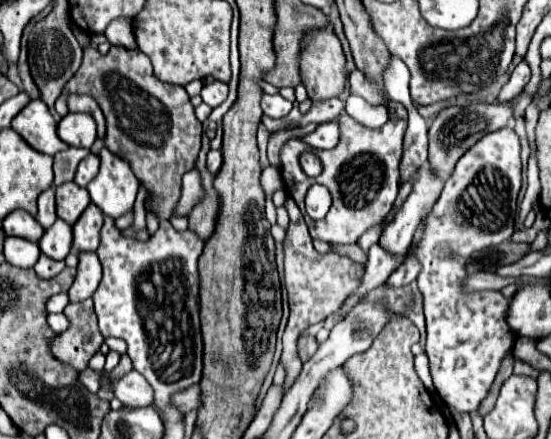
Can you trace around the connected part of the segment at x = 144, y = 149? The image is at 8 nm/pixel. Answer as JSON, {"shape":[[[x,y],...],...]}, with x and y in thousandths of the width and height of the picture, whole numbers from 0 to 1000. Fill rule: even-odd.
{"shape":[[[163,98],[152,107],[152,134],[142,166],[120,189],[120,212],[156,212],[174,226],[192,267],[192,339],[236,371],[254,421],[269,435],[265,472],[287,494],[287,503],[309,499],[312,481],[327,453],[330,399],[352,380],[363,344],[367,280],[352,262],[345,216],[330,194],[294,189],[276,162],[272,134],[254,116],[236,116],[225,107],[203,107],[196,125],[181,125]]]}

